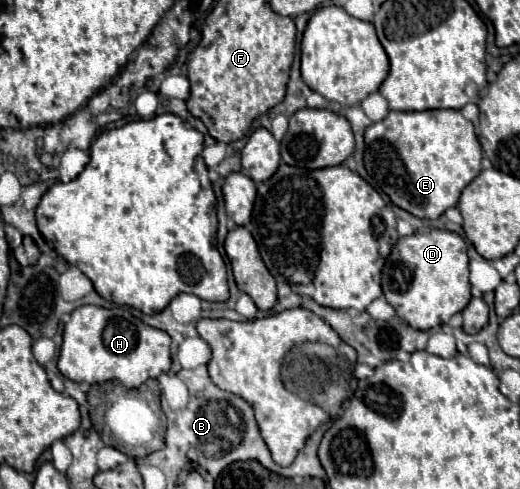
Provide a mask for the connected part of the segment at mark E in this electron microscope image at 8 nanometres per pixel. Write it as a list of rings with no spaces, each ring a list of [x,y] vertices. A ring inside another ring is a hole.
[[[391,110],[387,118],[371,124],[365,130],[365,168],[371,180],[391,198],[393,204],[411,212],[417,218],[439,218],[447,208],[459,202],[461,190],[481,172],[481,144],[475,136],[473,124],[463,118],[459,110],[423,110],[397,112]]]

